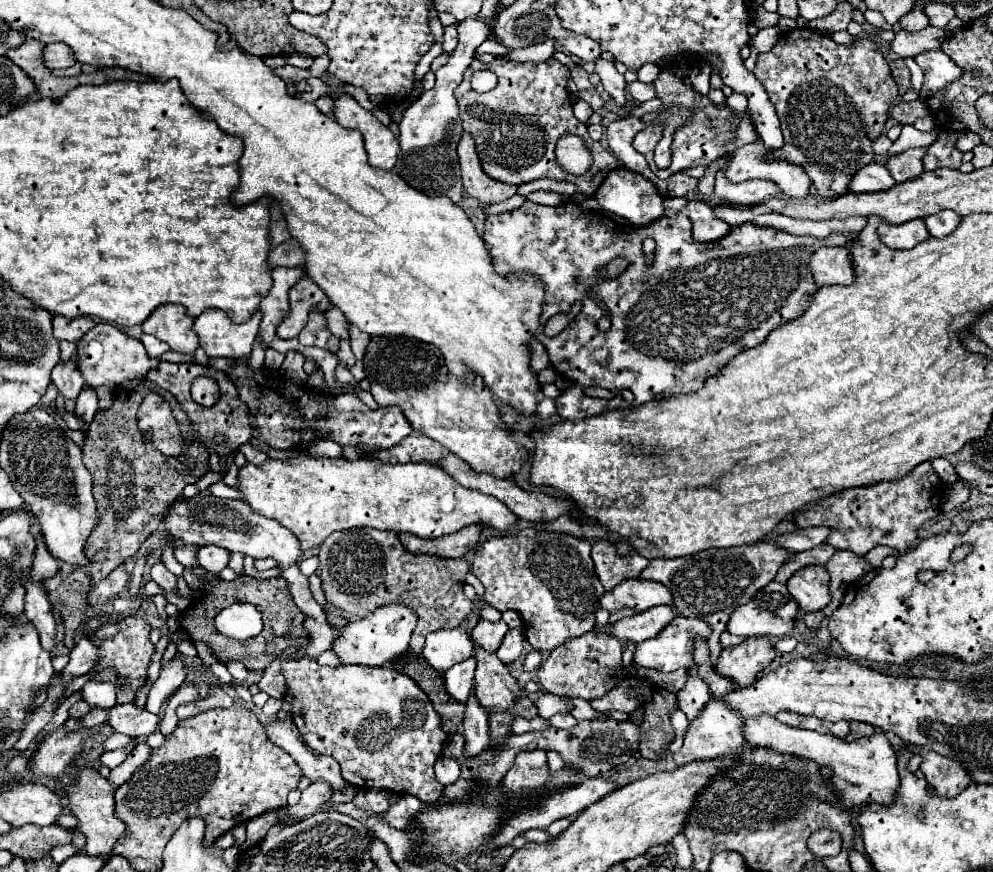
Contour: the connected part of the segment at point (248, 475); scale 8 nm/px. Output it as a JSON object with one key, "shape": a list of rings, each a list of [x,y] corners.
{"shape":[[[300,454],[294,460],[280,462],[268,458],[260,466],[246,464],[240,468],[240,484],[238,488],[244,494],[244,502],[248,502],[254,512],[278,520],[282,526],[286,526],[298,540],[302,550],[320,546],[322,540],[326,540],[336,530],[348,530],[348,528],[378,528],[378,530],[392,530],[396,534],[408,532],[418,538],[434,540],[452,532],[458,532],[466,524],[482,524],[492,526],[494,530],[510,530],[516,526],[516,516],[502,504],[498,498],[482,494],[478,490],[464,488],[458,484],[450,474],[446,474],[436,464],[380,464],[374,460],[356,460],[348,462],[344,458],[310,458]]]}

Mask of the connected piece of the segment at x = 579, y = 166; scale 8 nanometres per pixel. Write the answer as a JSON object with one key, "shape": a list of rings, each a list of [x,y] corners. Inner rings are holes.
{"shape":[[[564,134],[556,146],[556,162],[568,174],[580,176],[590,168],[594,160],[590,150],[586,148],[584,138],[576,134]]]}

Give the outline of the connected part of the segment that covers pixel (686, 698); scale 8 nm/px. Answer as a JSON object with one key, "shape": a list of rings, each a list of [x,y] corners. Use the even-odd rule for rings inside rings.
{"shape":[[[692,666],[688,670],[688,680],[676,696],[678,696],[678,708],[692,722],[698,716],[698,710],[702,710],[702,706],[706,706],[706,702],[712,698],[708,692],[708,684],[698,676],[698,666]]]}

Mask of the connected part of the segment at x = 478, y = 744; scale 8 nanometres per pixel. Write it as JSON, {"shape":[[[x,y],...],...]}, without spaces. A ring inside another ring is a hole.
{"shape":[[[474,692],[470,694],[470,700],[466,702],[466,714],[464,714],[464,758],[476,758],[488,748],[488,716],[486,710],[478,704],[474,698]]]}

